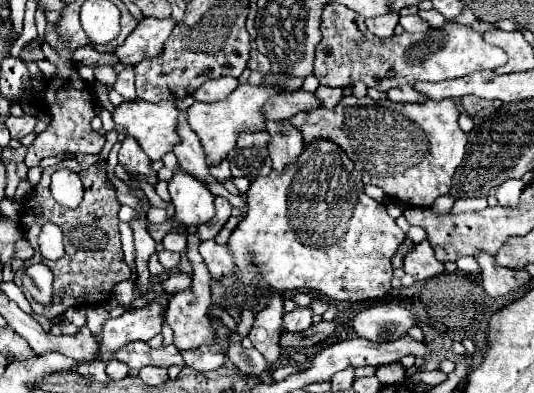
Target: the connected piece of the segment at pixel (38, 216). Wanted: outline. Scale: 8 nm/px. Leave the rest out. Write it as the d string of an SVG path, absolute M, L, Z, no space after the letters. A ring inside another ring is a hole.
M65 160L59 162L55 166L49 166L43 170L41 182L33 188L33 192L29 194L29 198L21 204L21 228L25 238L29 240L29 244L35 250L35 256L31 260L25 262L25 266L35 264L35 262L43 262L51 268L55 282L53 282L53 306L45 308L39 312L39 316L45 316L49 322L53 322L55 318L59 318L67 308L71 306L93 306L93 304L103 304L109 294L111 288L115 284L119 284L121 280L129 280L129 266L123 260L123 250L121 250L121 240L119 240L119 204L115 200L115 192L111 188L107 188L107 174L103 170L97 170L97 166L91 166L89 170L81 170L81 166L77 164L77 160ZM59 168L67 168L73 170L81 176L85 194L83 200L77 208L65 208L61 204L57 204L49 192L49 184L51 184L51 176L53 172L57 172ZM53 222L63 230L63 244L65 244L65 254L51 262L45 260L39 254L37 248L37 236L41 232L41 226Z

